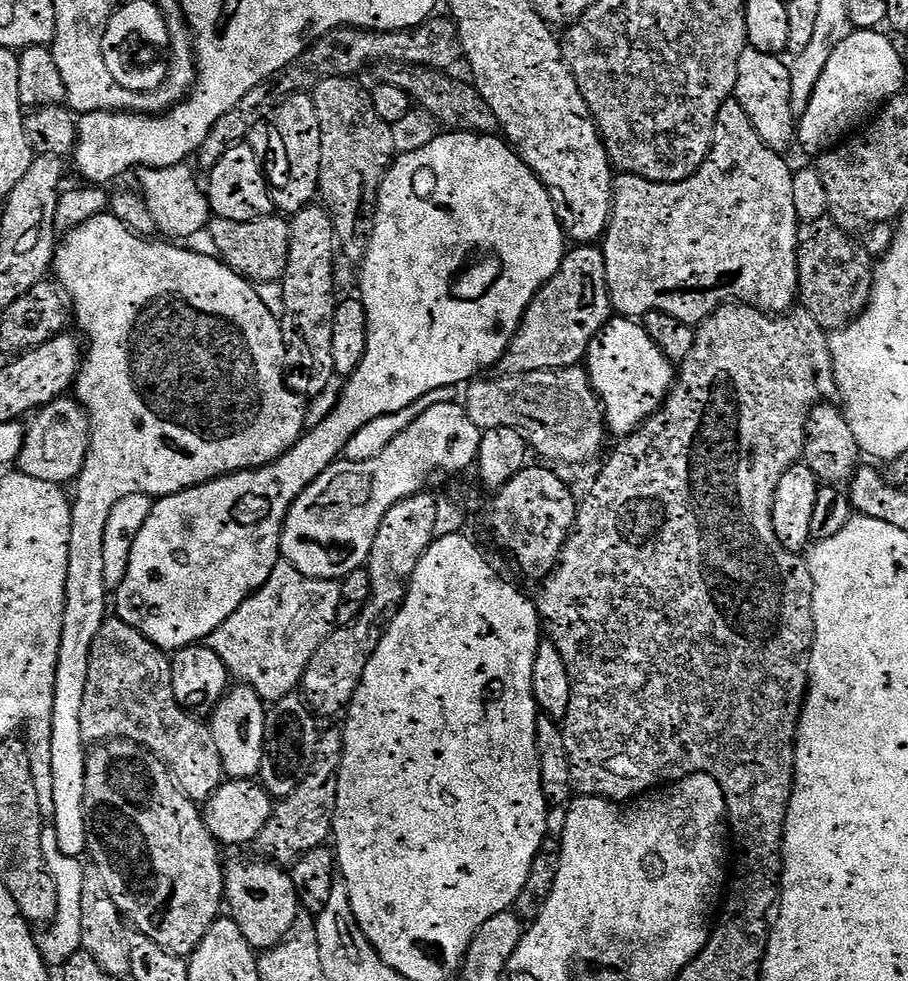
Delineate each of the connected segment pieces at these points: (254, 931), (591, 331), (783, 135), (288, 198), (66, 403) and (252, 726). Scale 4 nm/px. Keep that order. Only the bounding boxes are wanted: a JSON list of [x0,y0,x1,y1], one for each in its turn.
[[222,862,298,950],[512,246,610,372],[734,47,798,153],[259,94,320,214],[18,398,90,485],[210,686,265,780]]

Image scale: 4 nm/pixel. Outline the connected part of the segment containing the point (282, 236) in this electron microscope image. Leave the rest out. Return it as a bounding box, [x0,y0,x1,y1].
[206,214,288,285]

